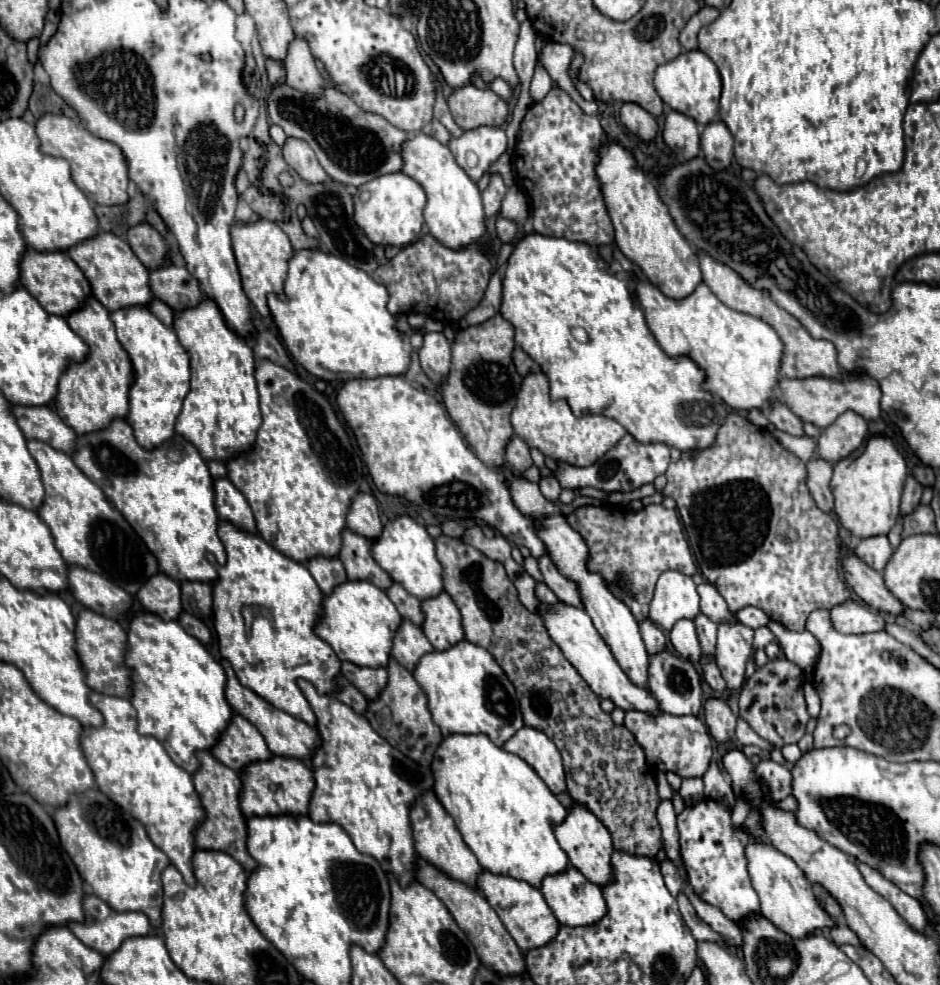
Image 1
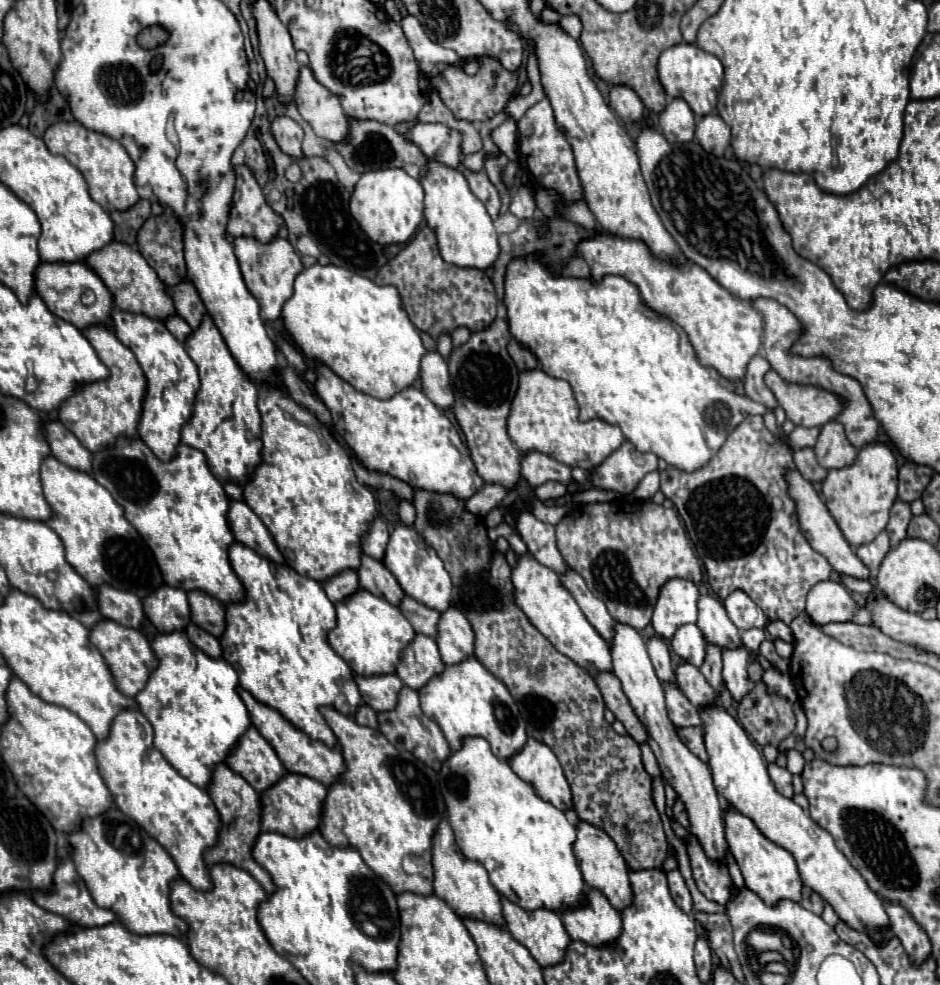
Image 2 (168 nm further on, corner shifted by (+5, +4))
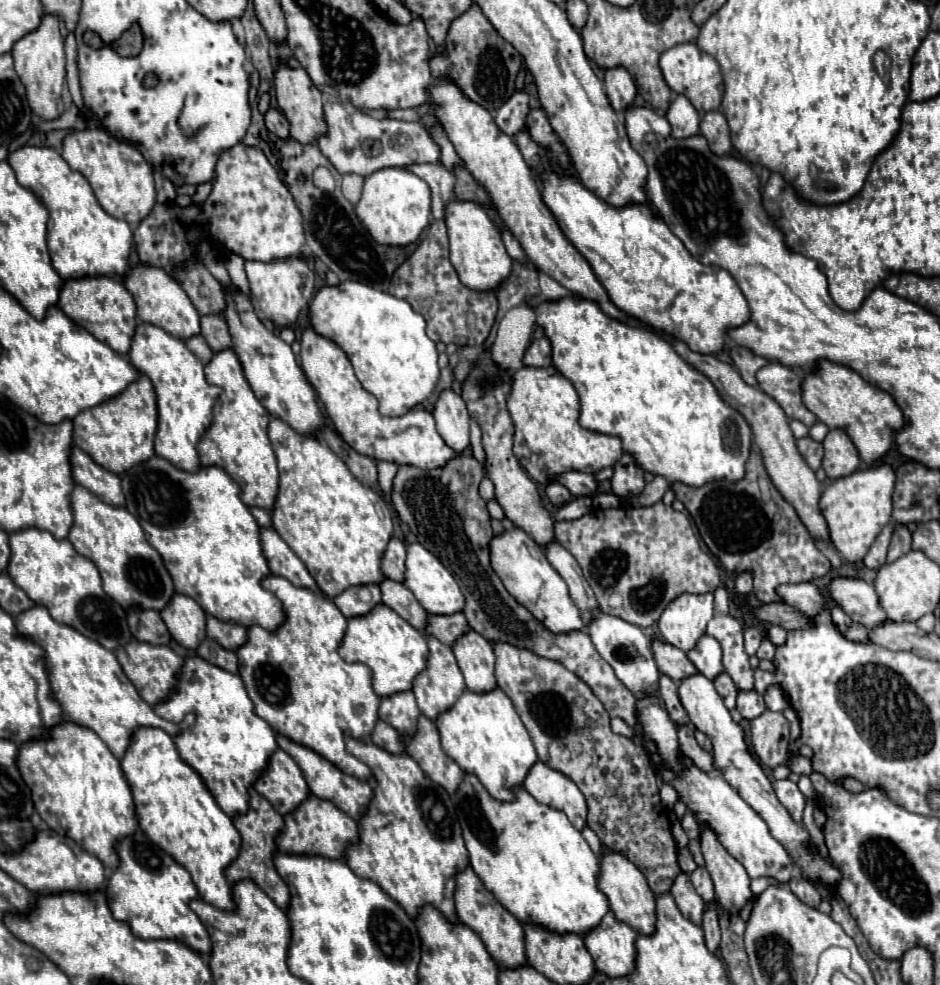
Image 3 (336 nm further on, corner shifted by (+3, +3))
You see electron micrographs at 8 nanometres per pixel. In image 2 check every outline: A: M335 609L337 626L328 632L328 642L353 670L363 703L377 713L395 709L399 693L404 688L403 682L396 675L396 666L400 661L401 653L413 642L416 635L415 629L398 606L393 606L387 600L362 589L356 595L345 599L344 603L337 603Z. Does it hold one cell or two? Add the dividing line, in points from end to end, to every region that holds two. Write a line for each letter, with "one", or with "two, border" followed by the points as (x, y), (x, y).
A: two, border (354, 675), (366, 677), (389, 673), (395, 675)

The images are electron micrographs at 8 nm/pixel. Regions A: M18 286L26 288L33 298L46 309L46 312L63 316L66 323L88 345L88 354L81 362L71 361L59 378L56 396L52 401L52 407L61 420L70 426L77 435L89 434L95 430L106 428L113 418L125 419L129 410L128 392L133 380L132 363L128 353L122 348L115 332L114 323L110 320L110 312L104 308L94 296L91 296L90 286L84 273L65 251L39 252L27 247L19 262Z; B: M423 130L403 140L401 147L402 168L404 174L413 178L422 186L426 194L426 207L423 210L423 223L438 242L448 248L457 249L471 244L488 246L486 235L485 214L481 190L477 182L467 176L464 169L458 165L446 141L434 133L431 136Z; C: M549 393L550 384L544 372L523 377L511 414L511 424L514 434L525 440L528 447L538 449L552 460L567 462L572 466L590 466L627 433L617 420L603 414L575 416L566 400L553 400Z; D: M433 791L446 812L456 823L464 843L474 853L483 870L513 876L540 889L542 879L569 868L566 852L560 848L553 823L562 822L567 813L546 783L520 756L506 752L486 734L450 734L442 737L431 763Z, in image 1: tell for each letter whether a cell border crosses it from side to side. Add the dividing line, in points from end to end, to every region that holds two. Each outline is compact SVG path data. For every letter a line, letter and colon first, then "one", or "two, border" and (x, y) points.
A: two, border (90, 296), (78, 307), (65, 317)
B: one
C: one
D: one

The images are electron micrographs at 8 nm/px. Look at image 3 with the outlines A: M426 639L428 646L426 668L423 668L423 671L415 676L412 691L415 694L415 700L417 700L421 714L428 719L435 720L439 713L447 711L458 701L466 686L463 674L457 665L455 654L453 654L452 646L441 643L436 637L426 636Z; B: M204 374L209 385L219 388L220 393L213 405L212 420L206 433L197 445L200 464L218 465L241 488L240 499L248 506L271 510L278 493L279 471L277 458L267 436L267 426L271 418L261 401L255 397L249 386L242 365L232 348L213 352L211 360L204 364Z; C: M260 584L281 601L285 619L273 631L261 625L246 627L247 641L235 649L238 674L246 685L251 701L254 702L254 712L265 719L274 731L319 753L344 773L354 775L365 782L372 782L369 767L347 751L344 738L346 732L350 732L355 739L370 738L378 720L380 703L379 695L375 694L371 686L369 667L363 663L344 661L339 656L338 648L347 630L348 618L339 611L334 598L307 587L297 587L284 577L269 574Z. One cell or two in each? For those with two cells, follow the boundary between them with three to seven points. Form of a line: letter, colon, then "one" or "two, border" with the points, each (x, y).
A: one
B: one
C: one

